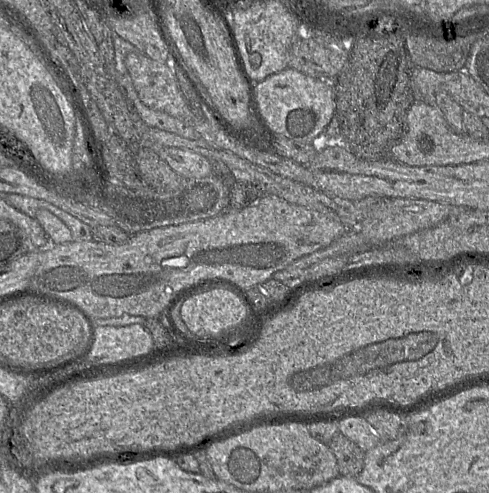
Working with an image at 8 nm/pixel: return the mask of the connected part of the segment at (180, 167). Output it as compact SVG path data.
M177 147L162 148L158 155L182 178L203 178L212 174L209 160L193 151Z

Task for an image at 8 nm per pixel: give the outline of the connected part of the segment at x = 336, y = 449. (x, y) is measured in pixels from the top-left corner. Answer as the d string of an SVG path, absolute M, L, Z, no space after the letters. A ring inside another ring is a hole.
M338 432L328 444L337 460L340 476L354 477L362 471L365 452Z

